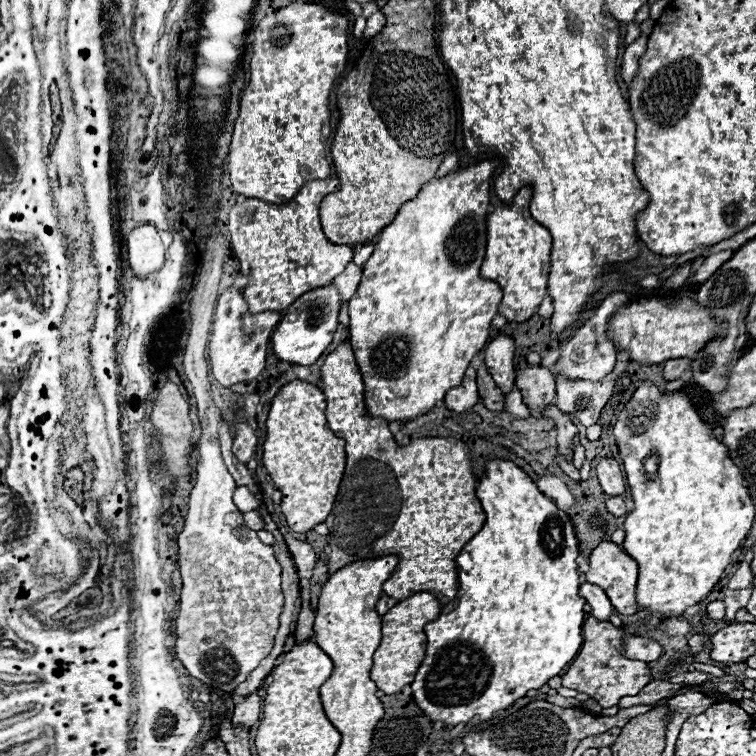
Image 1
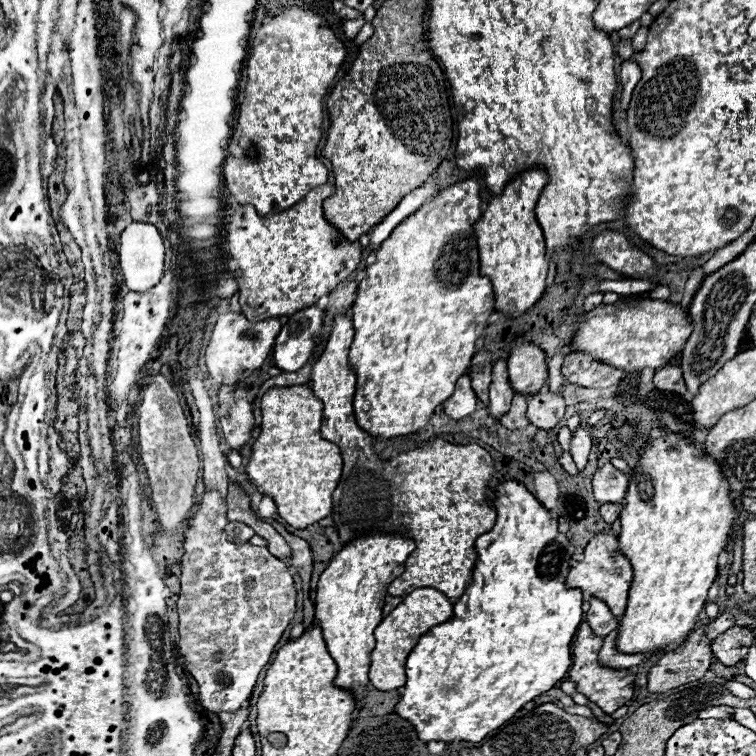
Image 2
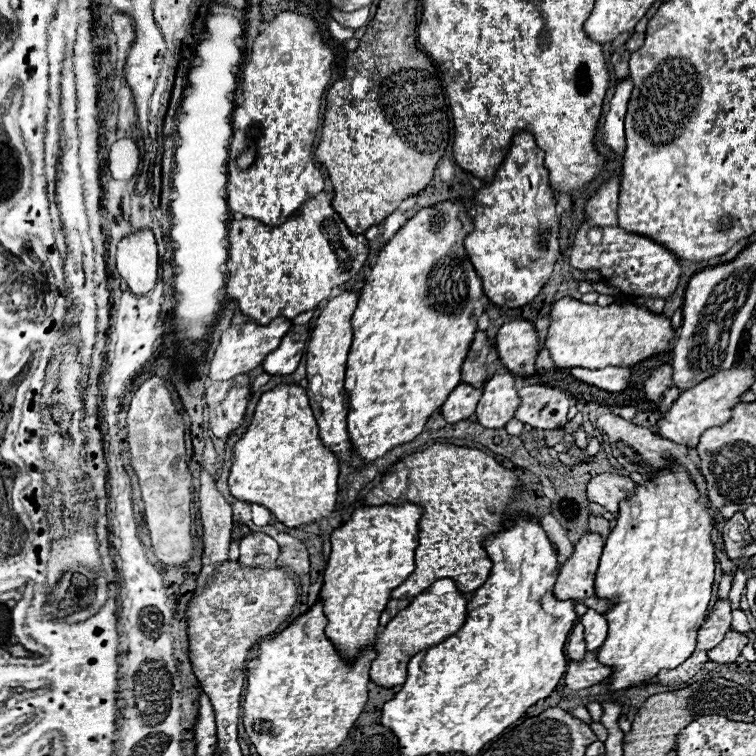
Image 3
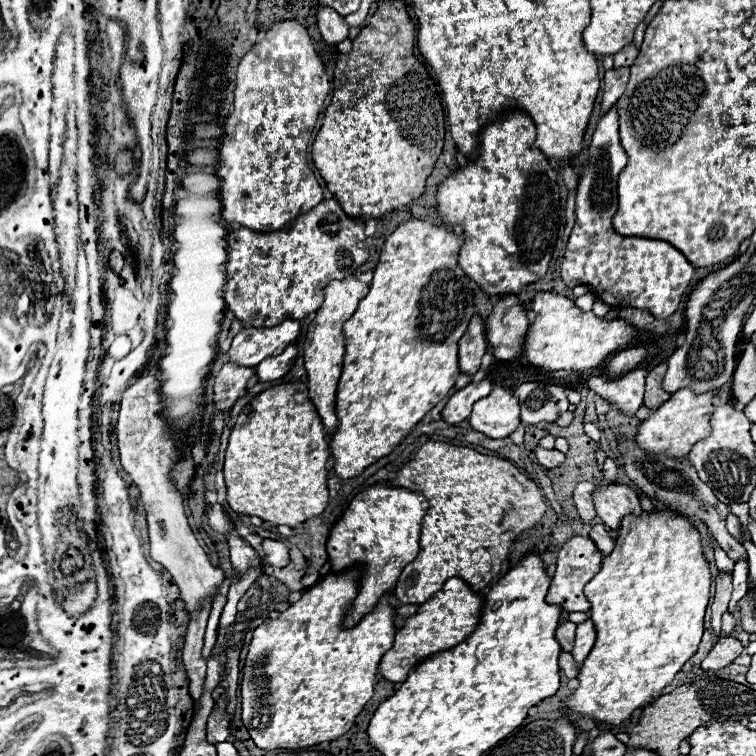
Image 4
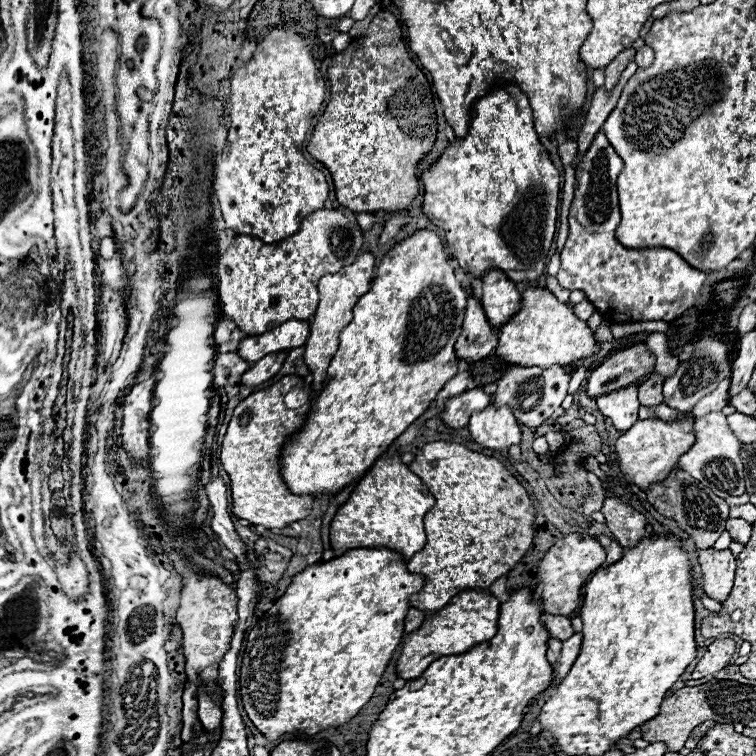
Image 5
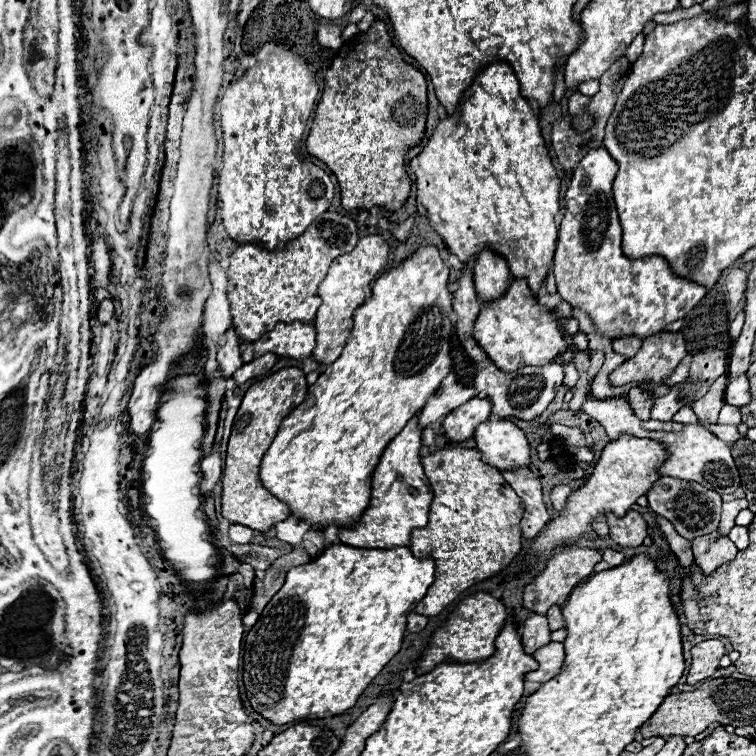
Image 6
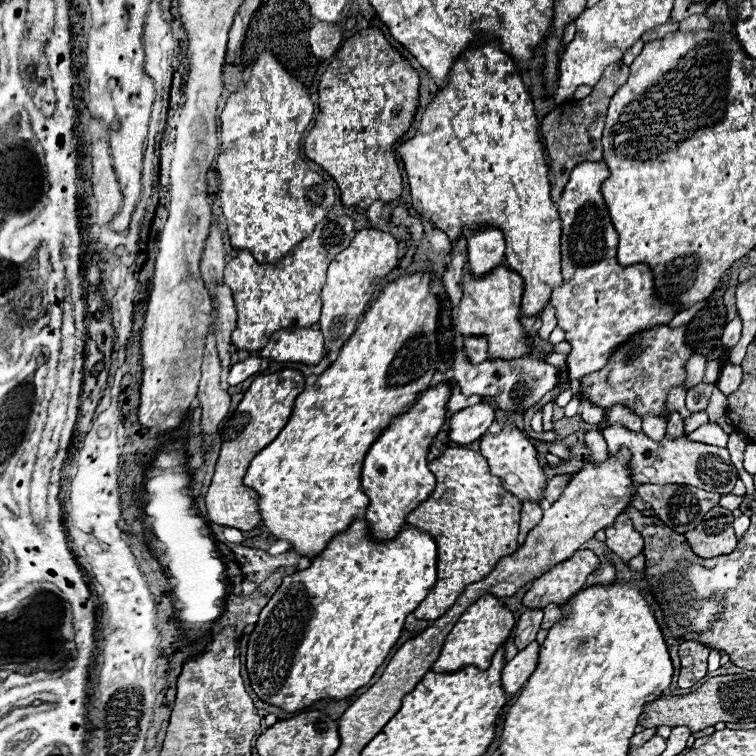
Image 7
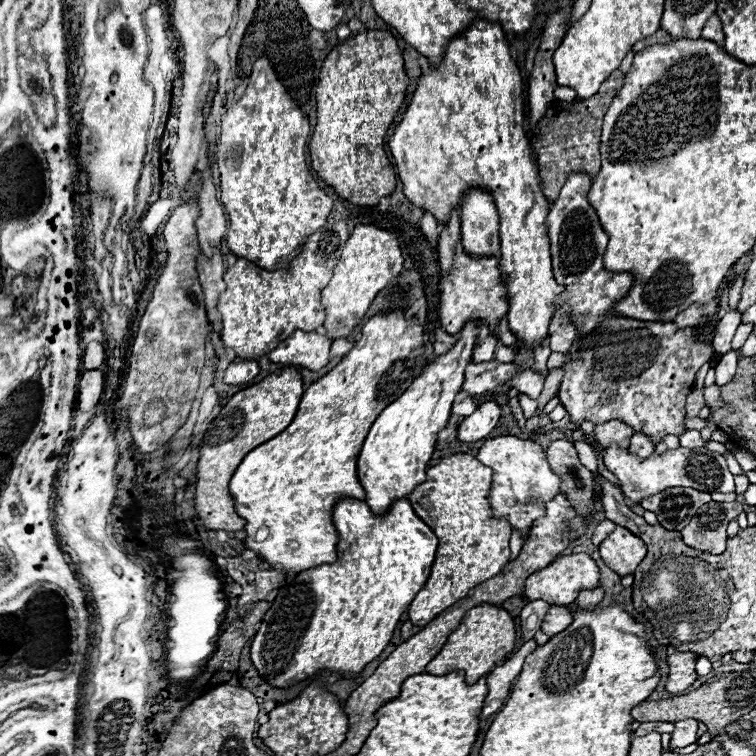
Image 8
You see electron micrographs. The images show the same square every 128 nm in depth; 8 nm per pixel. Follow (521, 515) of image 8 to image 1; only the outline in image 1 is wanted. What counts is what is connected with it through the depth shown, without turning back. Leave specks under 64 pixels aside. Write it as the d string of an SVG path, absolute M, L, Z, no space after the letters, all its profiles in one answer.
M508 336L494 338L484 350L484 362L504 396L514 388L514 342Z

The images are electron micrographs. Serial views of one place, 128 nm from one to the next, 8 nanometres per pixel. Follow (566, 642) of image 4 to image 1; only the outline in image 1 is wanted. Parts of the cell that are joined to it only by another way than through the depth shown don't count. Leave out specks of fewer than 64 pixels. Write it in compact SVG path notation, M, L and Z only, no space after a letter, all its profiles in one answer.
M590 616L582 626L582 638L584 640L576 658L562 676L562 686L584 692L594 698L602 708L610 708L616 706L620 698L634 696L650 682L650 668L646 662L620 656L620 632L616 632L610 622L600 622Z

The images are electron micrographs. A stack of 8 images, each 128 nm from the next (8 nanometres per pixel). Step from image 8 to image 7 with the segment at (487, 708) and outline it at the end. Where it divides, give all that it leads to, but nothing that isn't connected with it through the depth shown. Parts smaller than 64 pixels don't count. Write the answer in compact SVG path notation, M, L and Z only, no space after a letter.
M532 642L528 644L524 650L520 650L512 660L508 660L502 668L502 688L506 692L506 696L514 696L524 684L528 674L534 672L536 668L536 652L538 652L540 644Z

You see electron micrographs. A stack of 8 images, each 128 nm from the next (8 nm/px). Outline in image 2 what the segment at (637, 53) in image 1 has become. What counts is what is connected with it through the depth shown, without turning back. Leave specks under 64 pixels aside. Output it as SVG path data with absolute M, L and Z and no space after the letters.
M626 60L622 64L622 70L620 70L620 82L622 82L622 96L620 96L620 112L624 112L628 108L628 102L630 102L630 96L632 96L632 90L636 86L636 82L640 80L640 68L634 60Z

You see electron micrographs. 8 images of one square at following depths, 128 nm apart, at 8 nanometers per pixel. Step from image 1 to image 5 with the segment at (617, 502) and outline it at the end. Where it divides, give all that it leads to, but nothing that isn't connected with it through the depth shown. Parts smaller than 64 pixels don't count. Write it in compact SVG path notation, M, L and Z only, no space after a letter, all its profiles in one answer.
M598 536L596 540L602 544L602 548L604 548L604 552L606 552L606 562L604 562L604 564L610 566L610 564L614 564L614 562L618 562L618 560L622 558L624 548L622 548L616 540L606 538L606 536Z

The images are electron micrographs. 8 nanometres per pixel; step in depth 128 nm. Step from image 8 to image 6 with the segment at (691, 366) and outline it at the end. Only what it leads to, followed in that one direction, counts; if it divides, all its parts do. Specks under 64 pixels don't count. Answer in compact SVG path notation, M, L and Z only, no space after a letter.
M658 332L650 338L646 338L640 346L640 350L636 352L636 356L628 358L624 364L620 364L616 370L612 370L612 374L608 376L608 382L612 386L624 386L624 384L636 384L638 388L640 382L648 382L650 386L660 386L660 384L666 384L666 378L672 376L674 368L682 362L682 358L686 356L686 346L684 346L684 338L680 332Z

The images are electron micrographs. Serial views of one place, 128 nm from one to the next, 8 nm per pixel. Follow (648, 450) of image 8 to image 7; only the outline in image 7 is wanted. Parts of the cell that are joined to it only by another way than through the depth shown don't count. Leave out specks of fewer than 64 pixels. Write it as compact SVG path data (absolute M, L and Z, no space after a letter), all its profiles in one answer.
M660 416L642 418L642 432L650 440L662 440L666 434L666 420L660 420Z

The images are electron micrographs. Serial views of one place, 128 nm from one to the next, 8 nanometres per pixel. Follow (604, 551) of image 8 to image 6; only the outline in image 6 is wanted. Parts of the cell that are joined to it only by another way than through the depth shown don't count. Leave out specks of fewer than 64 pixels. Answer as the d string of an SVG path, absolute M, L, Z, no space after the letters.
M634 510L624 514L622 518L608 516L608 528L610 528L610 538L622 548L638 548L648 536L646 520Z

